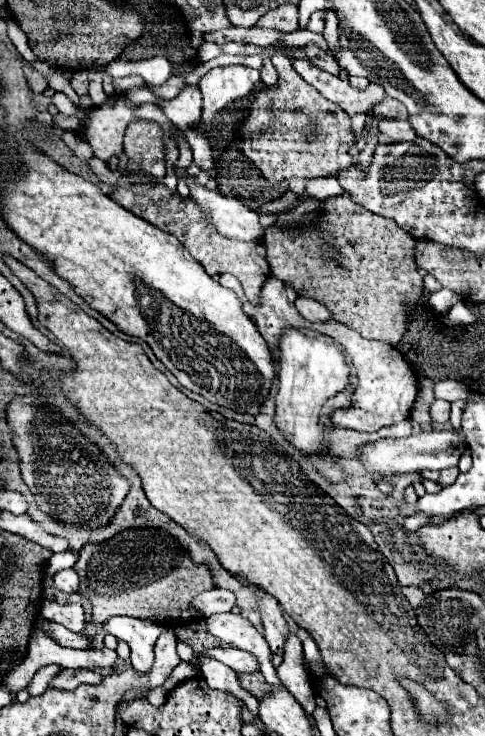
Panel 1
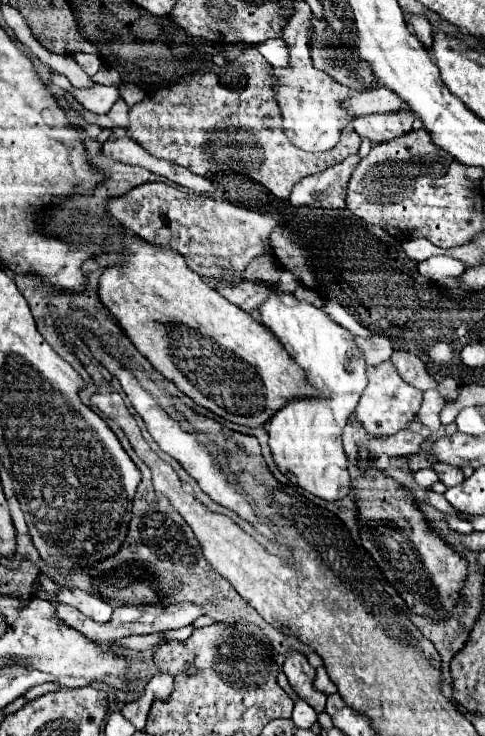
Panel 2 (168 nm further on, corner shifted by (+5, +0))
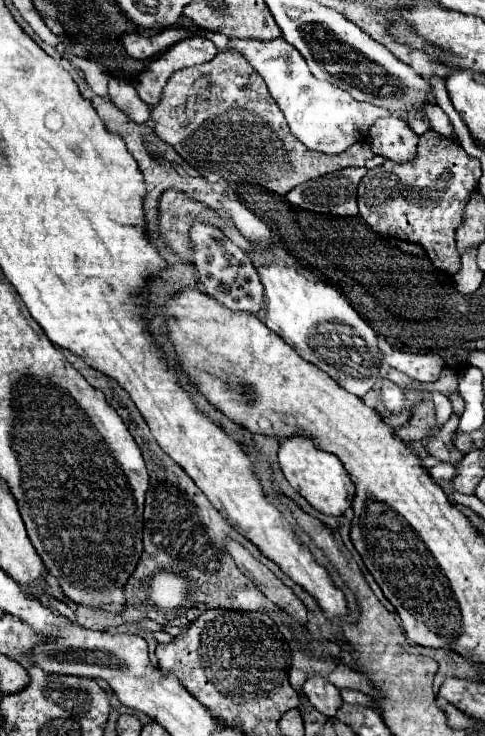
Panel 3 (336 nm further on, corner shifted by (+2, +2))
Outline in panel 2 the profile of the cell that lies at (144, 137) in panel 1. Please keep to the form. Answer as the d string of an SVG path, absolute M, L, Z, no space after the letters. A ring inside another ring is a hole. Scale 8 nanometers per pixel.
M244 49L240 59L236 61L236 65L242 65L242 69L244 69L244 75L246 75L244 89L236 89L236 91L224 89L224 85L220 83L216 73L196 73L196 75L192 75L192 79L186 77L184 81L176 83L174 87L162 89L156 95L144 97L144 101L136 103L128 113L130 125L126 127L126 135L130 139L134 139L136 143L140 143L152 157L182 165L196 175L210 175L210 173L218 173L218 171L232 171L232 173L248 175L254 181L262 183L278 199L288 199L292 185L296 181L300 181L302 177L306 177L310 173L320 173L358 151L360 135L354 129L344 129L338 145L332 147L330 151L306 153L302 149L296 149L282 131L281 110L278 109L276 97L274 97L274 93L276 93L274 85L272 85L274 77L270 73L272 65L268 65L268 61L264 61L264 57L260 57L258 49Z

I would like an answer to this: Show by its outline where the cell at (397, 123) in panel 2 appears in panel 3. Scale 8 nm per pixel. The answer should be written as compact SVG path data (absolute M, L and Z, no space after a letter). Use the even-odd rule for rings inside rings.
M399 117L379 119L369 131L367 143L373 153L395 163L407 163L417 153L417 135Z

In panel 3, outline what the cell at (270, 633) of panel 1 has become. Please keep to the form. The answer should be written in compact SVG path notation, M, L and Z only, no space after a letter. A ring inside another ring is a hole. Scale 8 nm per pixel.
M315 675L311 677L305 685L303 685L303 691L309 699L309 703L323 715L327 715L329 719L333 719L337 715L337 709L341 707L343 699L339 695L339 689L331 683L327 683L323 677Z

